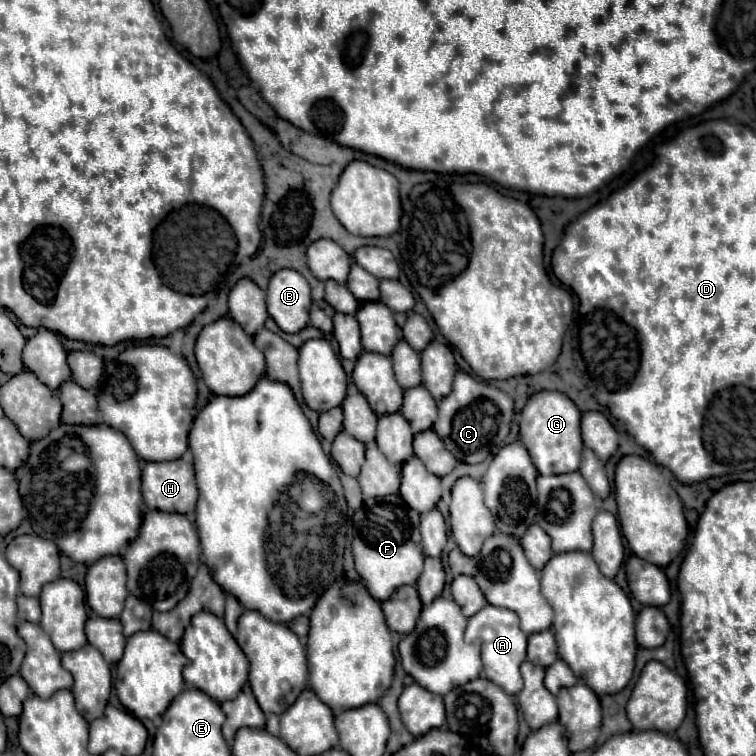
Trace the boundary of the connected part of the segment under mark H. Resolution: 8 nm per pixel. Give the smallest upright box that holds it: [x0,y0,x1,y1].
[142,458,198,514]

